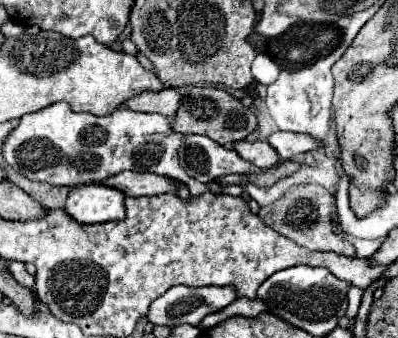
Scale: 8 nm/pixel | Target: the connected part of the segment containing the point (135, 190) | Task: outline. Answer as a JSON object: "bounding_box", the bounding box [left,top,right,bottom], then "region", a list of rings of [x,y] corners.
{"bounding_box":[105,172,179,196],"region":[[[123,172],[113,178],[107,178],[105,184],[125,192],[127,196],[159,196],[165,192],[179,192],[179,182],[175,178],[161,178],[159,174],[149,172]]]}

